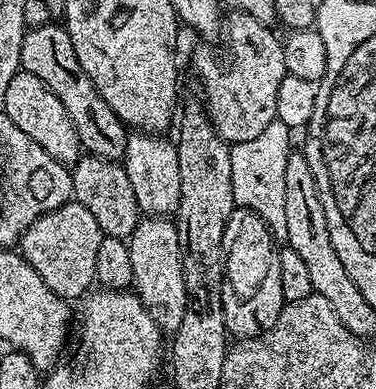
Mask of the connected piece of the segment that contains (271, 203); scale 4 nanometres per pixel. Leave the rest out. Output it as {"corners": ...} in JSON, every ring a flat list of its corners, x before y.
{"corners":[[277,118,254,137,252,141,243,141,230,146,231,153,231,189,233,202,237,207,246,207,254,211,267,225,267,229,278,241,287,240,287,157,291,150,289,144,291,129]]}

